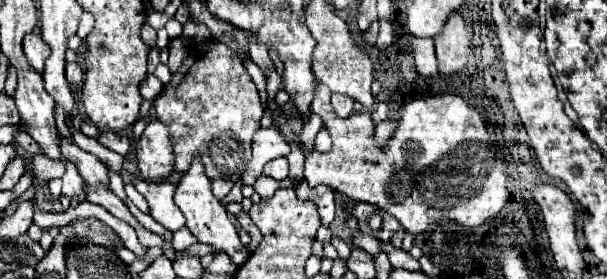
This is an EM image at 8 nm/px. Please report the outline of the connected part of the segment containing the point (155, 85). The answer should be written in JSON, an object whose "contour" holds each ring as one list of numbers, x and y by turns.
{"contour":[[148,74,148,76,144,78,144,82,140,84,140,88,142,88,142,96,144,96,146,100,152,100,152,98,156,98,158,92,162,90,162,82,160,82,154,74]]}

